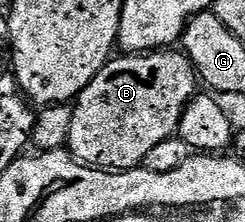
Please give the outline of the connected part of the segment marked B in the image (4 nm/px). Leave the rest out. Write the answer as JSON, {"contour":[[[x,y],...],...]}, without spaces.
{"contour":[[[183,51],[117,55],[98,70],[90,86],[76,97],[67,151],[75,160],[92,168],[141,167],[147,161],[144,159],[179,129],[185,106],[197,95],[196,84],[196,67]]]}

